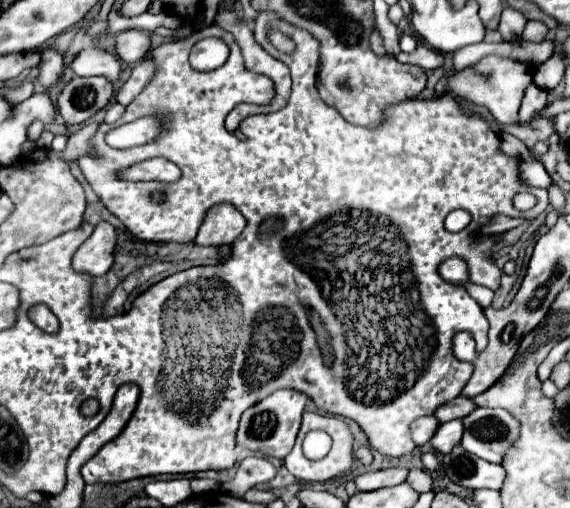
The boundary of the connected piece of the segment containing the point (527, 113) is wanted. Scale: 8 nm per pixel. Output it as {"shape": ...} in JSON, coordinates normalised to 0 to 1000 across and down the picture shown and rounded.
{"shape":[[[930,163],[930,171],[919,183],[919,195],[916,195],[912,234],[916,238],[937,238],[944,230],[944,222],[958,211],[958,203],[961,203],[961,179]]]}

